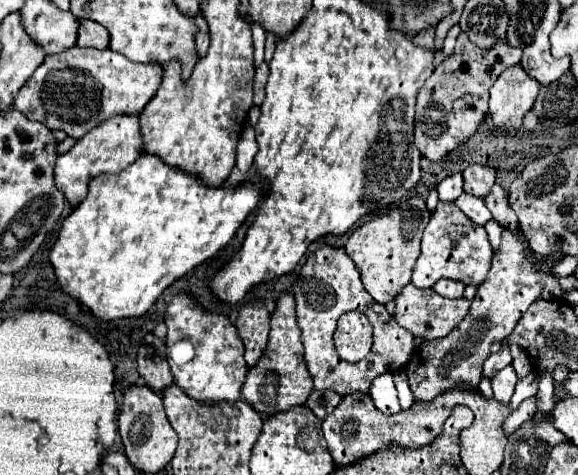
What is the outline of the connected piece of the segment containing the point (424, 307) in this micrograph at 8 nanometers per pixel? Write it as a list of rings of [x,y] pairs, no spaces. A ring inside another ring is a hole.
[[[413,284],[405,286],[401,290],[401,294],[395,298],[395,304],[397,304],[395,306],[395,320],[405,330],[409,330],[413,336],[419,336],[423,340],[433,340],[433,338],[447,336],[467,316],[467,310],[471,306],[471,302],[467,298],[447,300],[447,298],[439,296],[433,288],[429,288],[429,290],[417,290]]]

